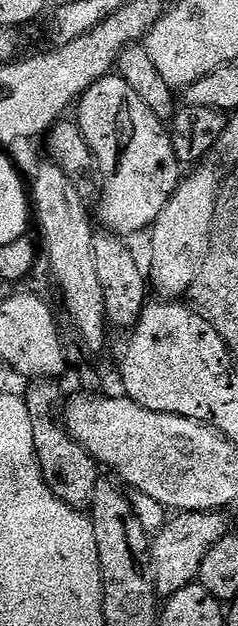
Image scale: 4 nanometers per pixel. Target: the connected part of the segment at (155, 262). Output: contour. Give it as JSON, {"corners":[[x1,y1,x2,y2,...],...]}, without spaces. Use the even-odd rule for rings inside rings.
{"corners":[[199,167,197,170,199,172,194,172,190,177,183,179,176,191,172,194,172,198,166,203,164,206,164,210,160,210,160,214,156,218,156,222,152,226,152,231,149,233,150,236,150,268,148,264,148,280,152,285,153,291,154,288,159,293,157,294,162,298,182,298,189,293,190,287,192,286,192,282,196,282,196,274,200,274,200,270,204,266,204,262,208,258,208,254,210,253,210,240,214,236,214,225,216,223,216,213,218,211,218,201,220,199,220,180,218,184,218,176,213,172,210,168,202,168]]}

